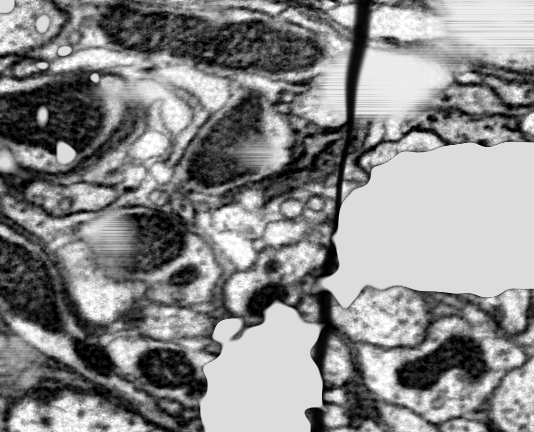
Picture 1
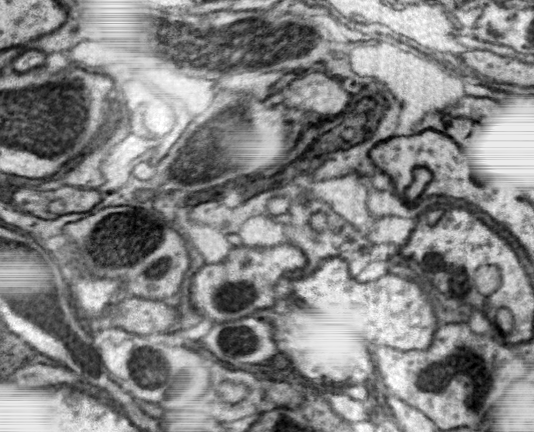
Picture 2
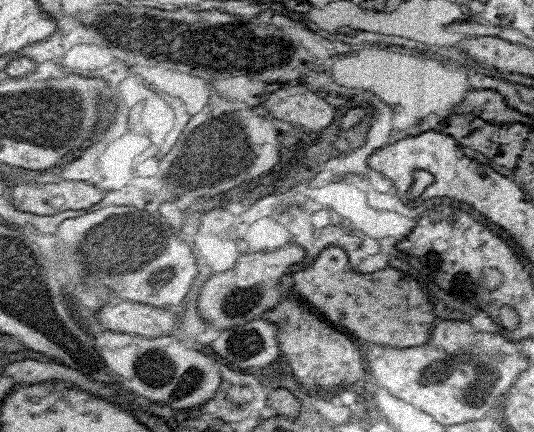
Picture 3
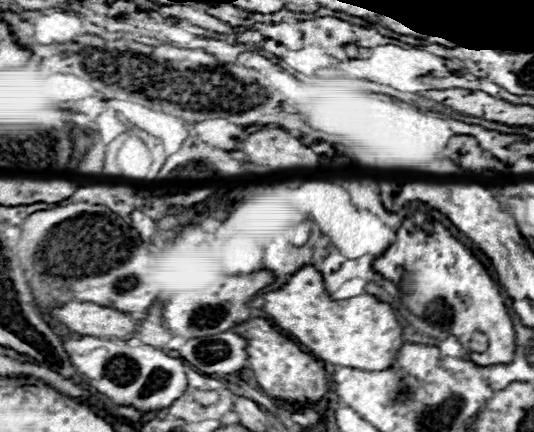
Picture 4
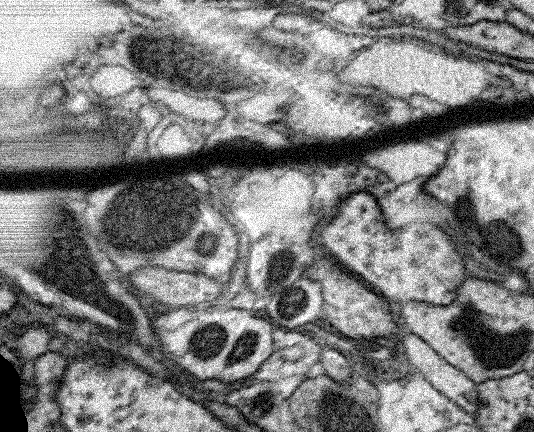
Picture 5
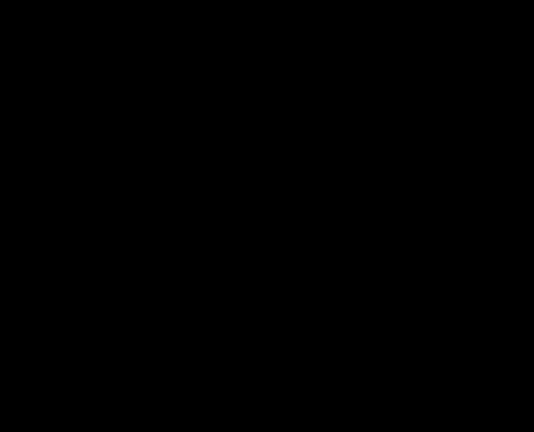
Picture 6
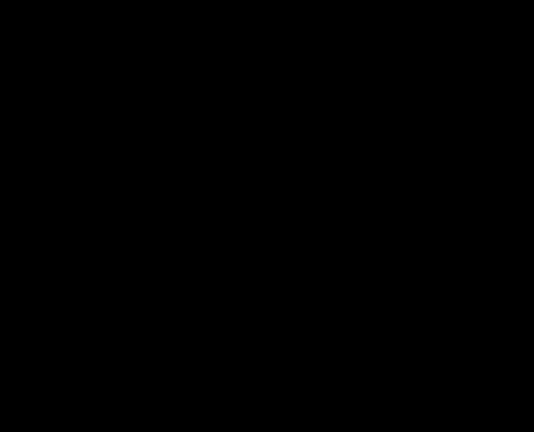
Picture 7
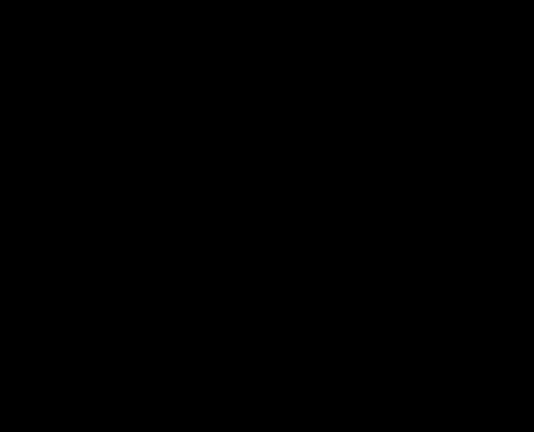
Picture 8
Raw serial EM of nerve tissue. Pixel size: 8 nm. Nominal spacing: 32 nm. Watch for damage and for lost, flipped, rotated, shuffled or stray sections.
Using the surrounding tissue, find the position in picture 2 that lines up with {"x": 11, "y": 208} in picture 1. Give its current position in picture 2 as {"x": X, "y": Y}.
{"x": 4, "y": 211}

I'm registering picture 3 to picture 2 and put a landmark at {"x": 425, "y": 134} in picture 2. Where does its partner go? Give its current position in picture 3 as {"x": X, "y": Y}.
{"x": 425, "y": 136}

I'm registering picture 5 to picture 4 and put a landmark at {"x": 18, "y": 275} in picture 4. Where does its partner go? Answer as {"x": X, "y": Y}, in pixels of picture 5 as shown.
{"x": 92, "y": 244}

